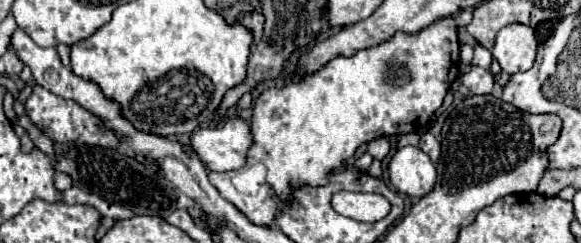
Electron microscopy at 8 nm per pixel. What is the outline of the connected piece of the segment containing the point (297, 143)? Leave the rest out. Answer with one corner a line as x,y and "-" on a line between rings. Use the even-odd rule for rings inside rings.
451,16
433,22
419,34
407,36
403,32
397,32
387,44
359,50
351,58
339,56
317,74
305,76
297,84
283,84
265,90
253,108
253,144
247,152
245,166
223,174
209,172
209,180
219,190
219,194
229,200
239,212
243,212
253,224
273,226
277,214
285,206
285,200
293,200
293,192
297,188
317,188
329,184
329,174
345,166
345,162
355,154
361,142
371,142
381,136
401,136
425,128
457,76
459,40
457,24

